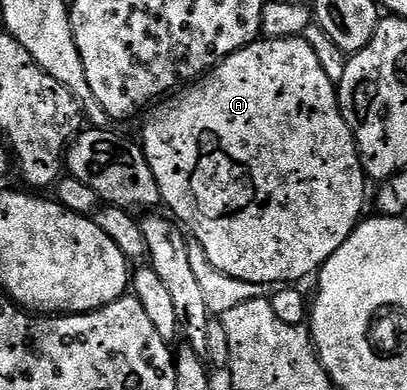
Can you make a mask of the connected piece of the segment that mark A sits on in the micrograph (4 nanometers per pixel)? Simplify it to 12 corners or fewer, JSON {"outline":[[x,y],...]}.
{"outline":[[260,38],[156,103],[162,203],[241,282],[318,273],[369,180],[336,81]]}

